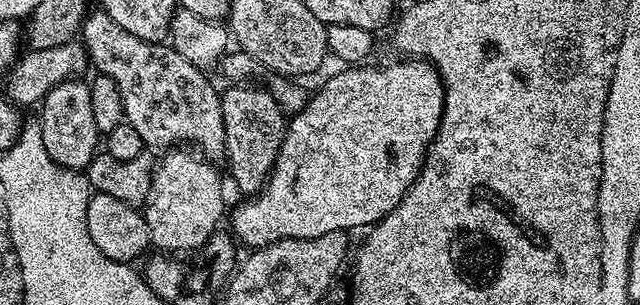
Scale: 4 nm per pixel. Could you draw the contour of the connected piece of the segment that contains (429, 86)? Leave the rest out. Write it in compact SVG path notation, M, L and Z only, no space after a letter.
M406 57L403 63L390 63L387 67L368 67L369 65L350 65L346 71L338 71L318 92L311 94L306 100L305 107L297 112L287 122L286 136L280 145L279 156L271 169L270 177L257 195L247 198L234 211L234 227L232 234L239 244L246 249L267 247L270 243L284 241L285 238L314 238L324 237L333 231L353 232L353 227L370 227L373 223L385 220L392 213L392 209L403 206L406 194L414 182L419 182L422 174L422 164L426 162L426 150L436 137L438 126L444 113L446 94L442 79L433 63L421 57Z

